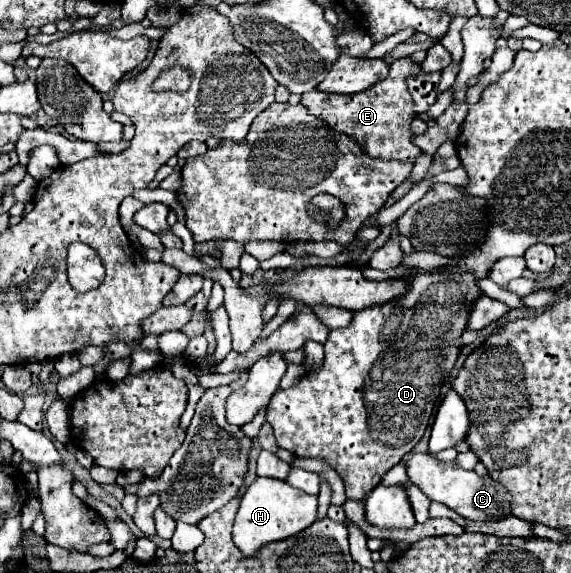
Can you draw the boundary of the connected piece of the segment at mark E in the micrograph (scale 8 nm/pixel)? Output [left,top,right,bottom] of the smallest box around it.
[300,57,422,163]

